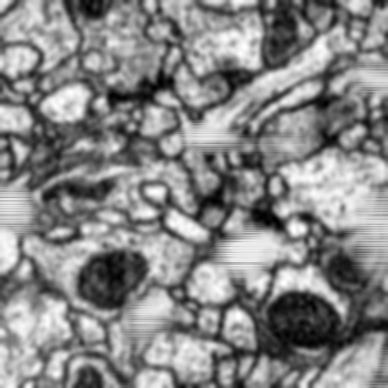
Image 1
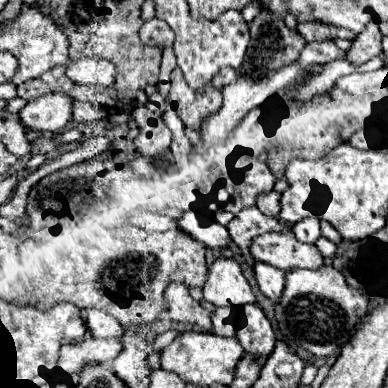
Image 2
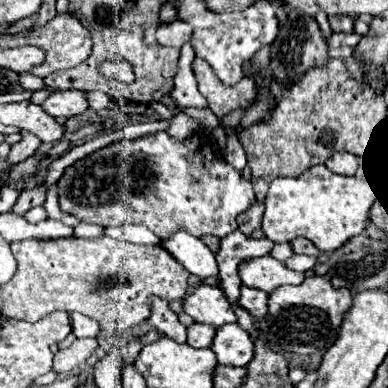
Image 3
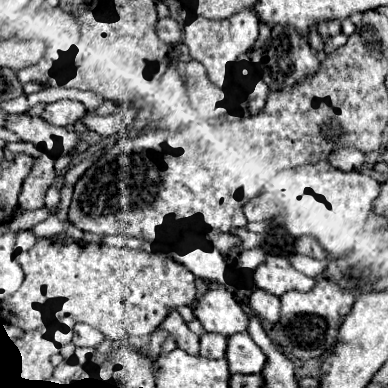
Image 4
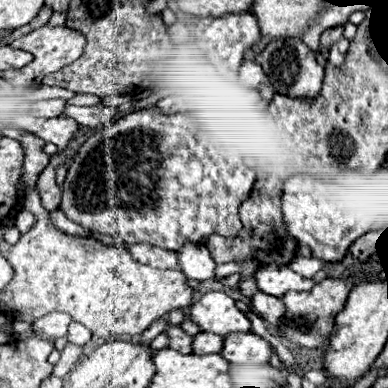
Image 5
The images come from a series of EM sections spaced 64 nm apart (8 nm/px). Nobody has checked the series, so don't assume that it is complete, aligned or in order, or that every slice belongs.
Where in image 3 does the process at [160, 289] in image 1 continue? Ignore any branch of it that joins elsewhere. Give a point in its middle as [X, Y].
[163, 318]

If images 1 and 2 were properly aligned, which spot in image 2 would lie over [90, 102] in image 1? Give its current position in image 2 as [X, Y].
[80, 108]

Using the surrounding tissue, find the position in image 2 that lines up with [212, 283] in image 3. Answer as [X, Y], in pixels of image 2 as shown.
[232, 265]

